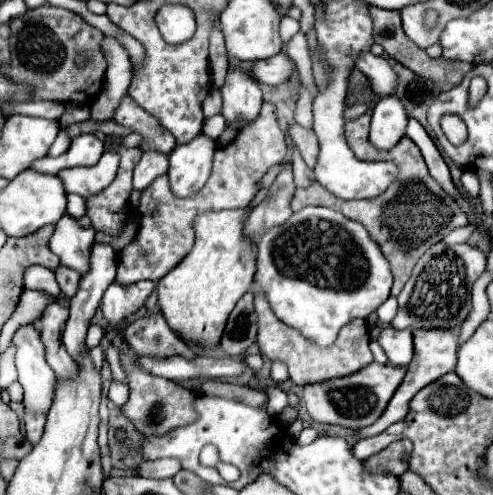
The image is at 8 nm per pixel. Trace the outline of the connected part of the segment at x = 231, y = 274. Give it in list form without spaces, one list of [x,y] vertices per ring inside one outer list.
[[[244,209],[202,213],[194,221],[196,243],[192,251],[158,281],[158,305],[170,329],[186,343],[210,349],[220,343],[226,319],[238,299],[250,291],[256,273],[256,247],[244,241]]]

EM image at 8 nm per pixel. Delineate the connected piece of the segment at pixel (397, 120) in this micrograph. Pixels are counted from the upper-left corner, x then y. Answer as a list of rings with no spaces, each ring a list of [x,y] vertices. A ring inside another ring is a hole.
[[[396,95],[382,97],[372,111],[372,125],[370,125],[370,143],[380,149],[392,149],[406,131],[408,113],[404,111],[400,99]]]

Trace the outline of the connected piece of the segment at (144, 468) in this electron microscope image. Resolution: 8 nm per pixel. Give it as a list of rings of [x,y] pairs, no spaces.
[[[156,459],[156,461],[144,461],[138,467],[138,475],[142,477],[174,477],[180,471],[180,463],[174,459]]]

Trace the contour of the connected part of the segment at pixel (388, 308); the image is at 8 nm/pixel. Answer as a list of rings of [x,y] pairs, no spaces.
[[[388,297],[388,299],[378,307],[378,319],[380,319],[384,325],[390,325],[392,319],[396,317],[396,313],[398,313],[396,297]]]

